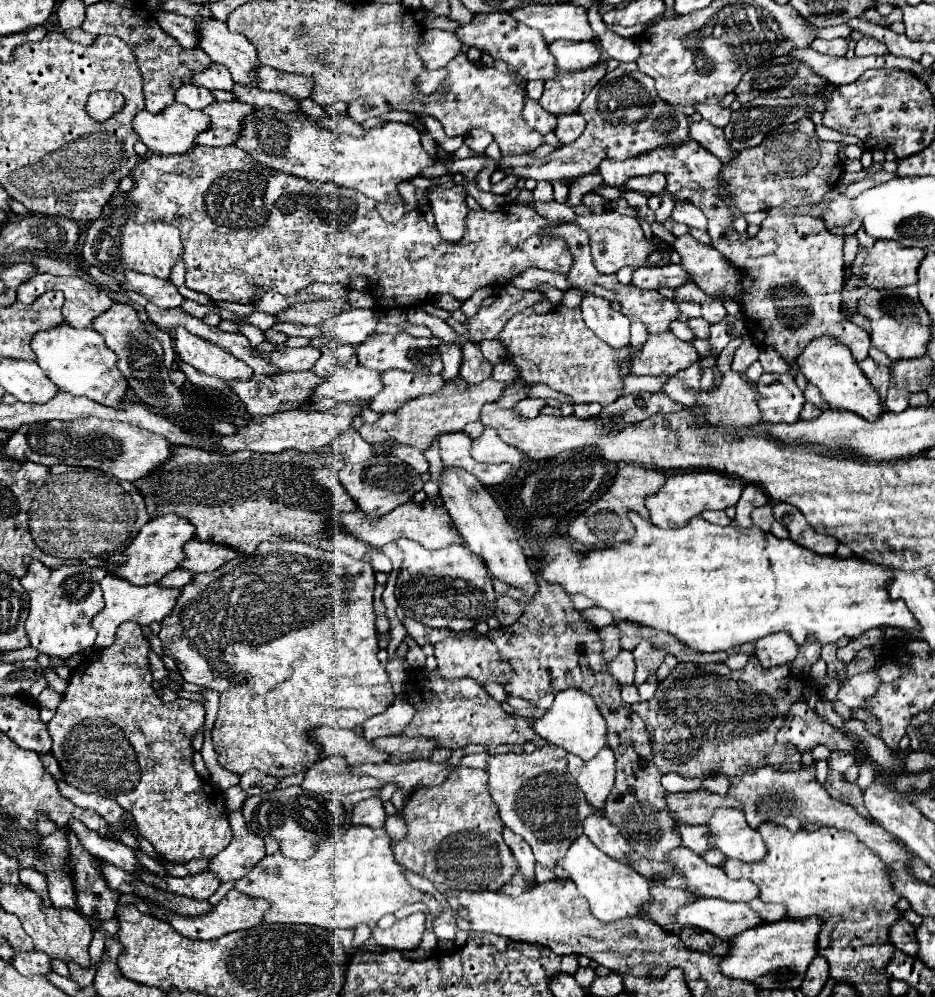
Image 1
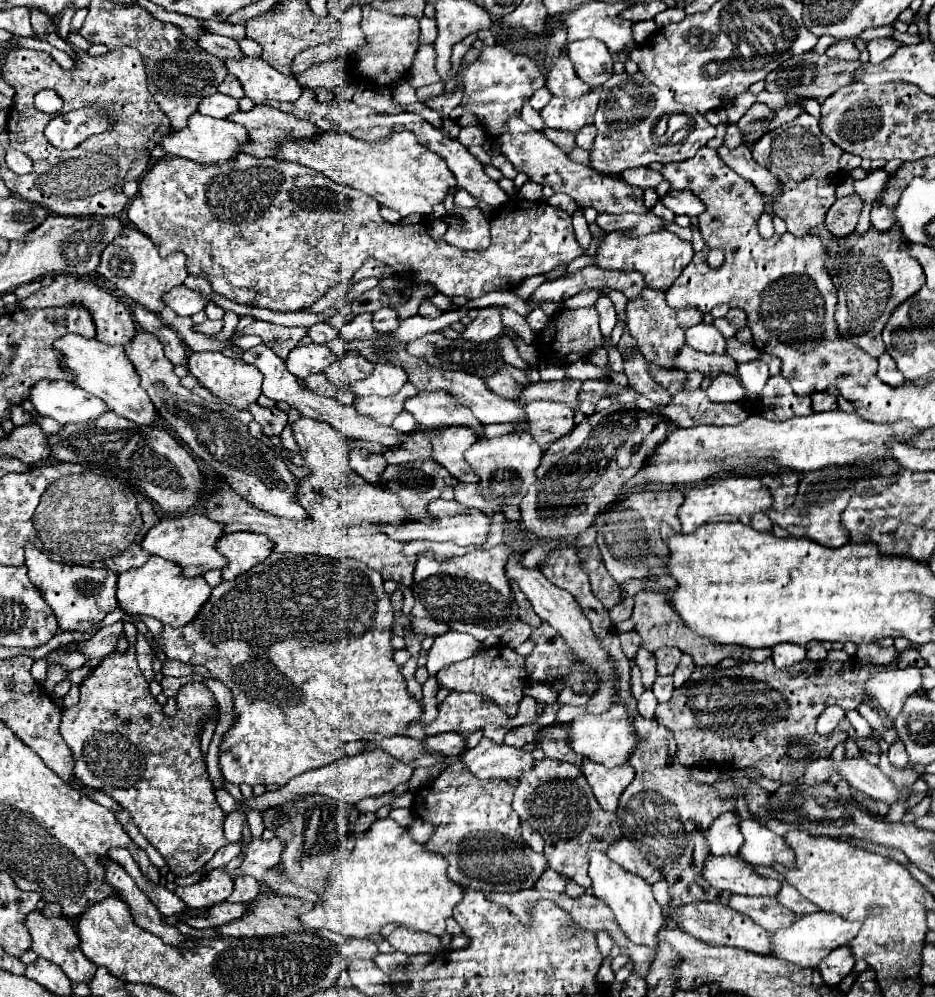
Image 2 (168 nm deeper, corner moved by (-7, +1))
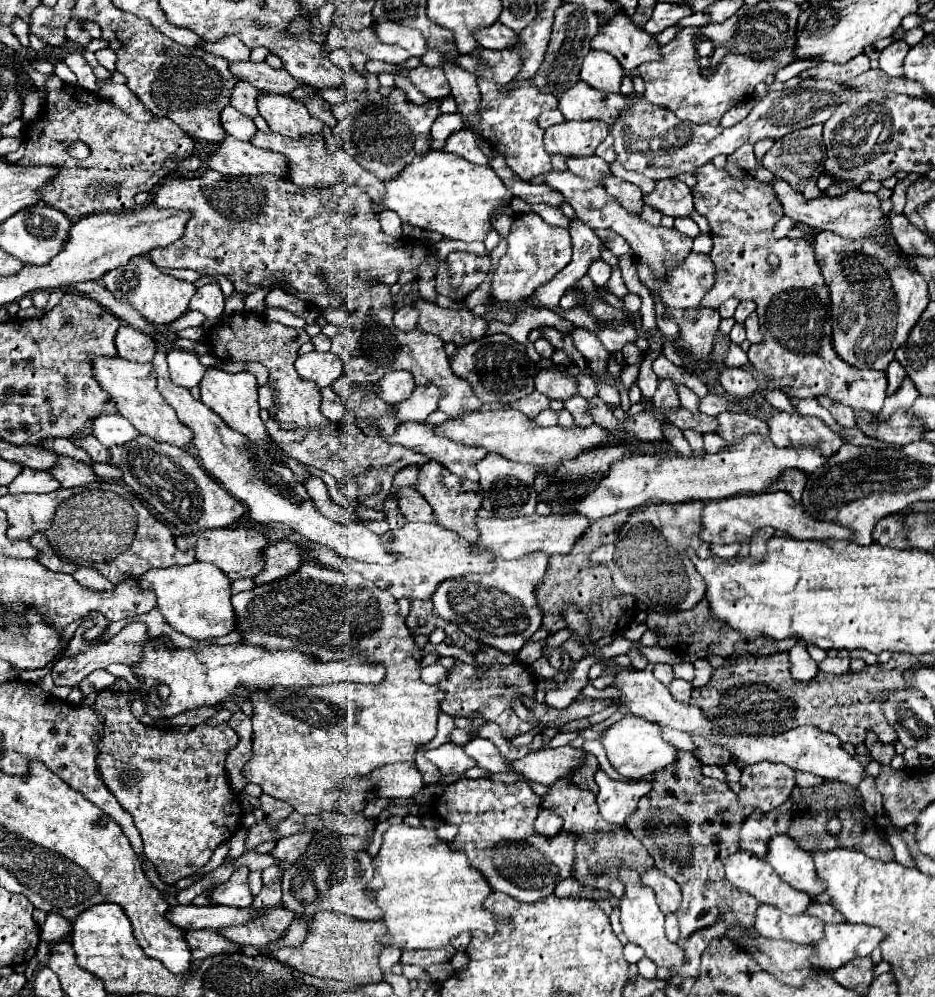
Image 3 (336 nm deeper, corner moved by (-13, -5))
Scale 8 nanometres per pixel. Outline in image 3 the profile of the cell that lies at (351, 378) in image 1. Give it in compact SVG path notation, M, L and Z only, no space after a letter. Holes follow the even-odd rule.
M390 371L380 379L378 397L394 405L408 399L412 389L414 389L414 379L410 377L408 371Z

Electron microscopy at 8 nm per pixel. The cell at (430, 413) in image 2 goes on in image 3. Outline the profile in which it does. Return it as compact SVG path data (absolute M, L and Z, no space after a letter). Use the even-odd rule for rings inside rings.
M506 409L506 411L476 411L476 413L466 413L462 417L448 419L440 425L434 427L434 433L448 437L452 441L464 443L464 445L474 445L474 447L484 447L488 453L498 453L510 461L520 461L520 463L534 463L538 467L554 467L562 459L574 459L576 455L590 451L598 445L610 443L610 437L606 429L592 425L586 429L574 427L574 429L564 429L564 427L532 427L530 419L520 413L518 409Z

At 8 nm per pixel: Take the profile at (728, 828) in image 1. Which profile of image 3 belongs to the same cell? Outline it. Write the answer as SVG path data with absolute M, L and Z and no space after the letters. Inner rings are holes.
M778 835L770 839L764 861L778 873L782 881L792 885L794 889L812 895L820 895L826 889L826 885L816 875L810 853L800 849L788 835Z

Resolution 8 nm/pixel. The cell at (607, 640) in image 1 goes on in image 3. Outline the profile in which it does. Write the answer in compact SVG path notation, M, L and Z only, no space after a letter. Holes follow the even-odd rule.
M632 647L626 655L630 657L630 661L632 661L634 669L644 669L644 667L648 665L648 659L646 659L646 657L644 657L644 653L642 653L640 649L636 649L636 647Z

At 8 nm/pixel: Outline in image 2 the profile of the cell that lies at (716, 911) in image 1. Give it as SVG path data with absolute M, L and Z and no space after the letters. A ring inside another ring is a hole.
M732 895L728 907L748 915L754 923L764 927L766 931L778 931L790 927L796 921L796 913L786 909L776 901L776 897L748 897L748 895Z

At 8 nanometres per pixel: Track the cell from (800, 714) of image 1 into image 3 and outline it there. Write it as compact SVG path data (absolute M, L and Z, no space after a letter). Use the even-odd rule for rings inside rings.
M866 739L865 744L867 747L870 747L870 752L872 751L874 760L876 760L881 765L890 764L891 759L896 754L895 748L892 747L892 745L884 745L880 741L876 741L876 739ZM885 755L886 759L883 759Z

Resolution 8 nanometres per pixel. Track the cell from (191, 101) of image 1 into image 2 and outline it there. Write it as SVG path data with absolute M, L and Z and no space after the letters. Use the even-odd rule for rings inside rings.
M214 93L214 95L202 99L198 111L202 115L210 115L210 117L216 117L216 119L228 119L232 113L240 111L240 107L238 107L236 99L220 95L220 93Z

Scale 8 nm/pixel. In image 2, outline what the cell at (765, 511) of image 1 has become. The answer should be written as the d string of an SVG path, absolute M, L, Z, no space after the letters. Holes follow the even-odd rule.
M752 515L750 525L752 525L756 531L772 531L772 521L770 521L768 515Z

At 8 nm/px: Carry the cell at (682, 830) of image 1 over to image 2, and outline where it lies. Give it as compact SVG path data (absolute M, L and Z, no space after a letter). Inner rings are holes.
M736 811L720 815L704 837L710 843L712 855L736 855L744 845L744 837L740 833L740 815Z

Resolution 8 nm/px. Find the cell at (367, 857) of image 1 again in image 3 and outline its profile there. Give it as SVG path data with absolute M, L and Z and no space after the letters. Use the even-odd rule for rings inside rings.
M406 823L390 825L382 835L382 847L372 859L374 877L366 885L366 893L382 909L382 923L386 925L386 937L382 937L384 947L398 949L436 949L450 941L450 937L460 931L480 929L488 935L496 931L496 919L482 909L484 899L492 893L486 879L468 865L462 853L450 851L448 843L440 841L432 829L410 827Z

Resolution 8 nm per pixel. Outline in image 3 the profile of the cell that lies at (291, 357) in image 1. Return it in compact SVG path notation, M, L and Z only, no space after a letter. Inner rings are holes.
M312 351L312 353L300 355L294 367L300 377L314 381L318 387L332 385L332 381L342 373L342 361L330 351L326 353Z

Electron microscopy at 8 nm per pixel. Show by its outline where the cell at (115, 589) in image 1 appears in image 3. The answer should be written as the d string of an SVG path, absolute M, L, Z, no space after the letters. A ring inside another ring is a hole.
M192 563L192 565L174 565L166 569L150 569L142 577L142 589L150 589L156 595L156 609L164 615L166 623L182 635L192 639L214 639L230 633L234 629L234 611L230 603L230 579L212 563Z

